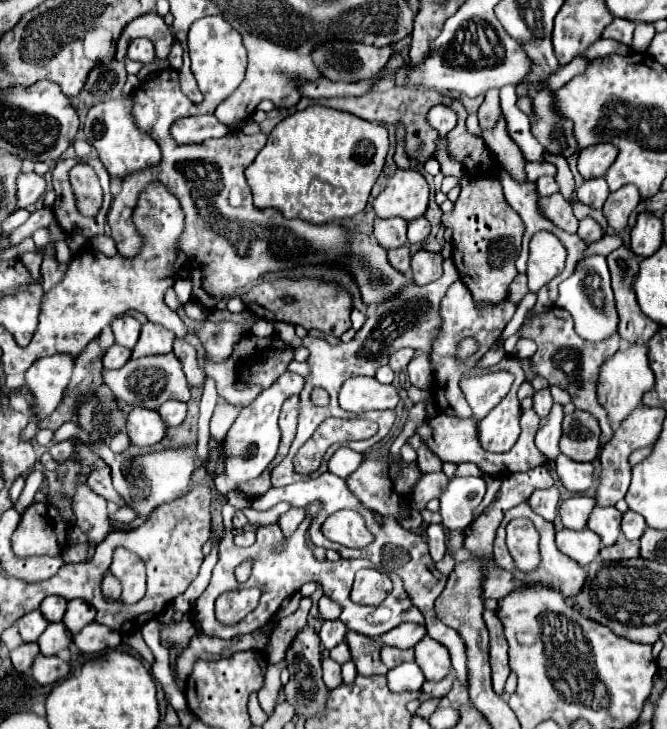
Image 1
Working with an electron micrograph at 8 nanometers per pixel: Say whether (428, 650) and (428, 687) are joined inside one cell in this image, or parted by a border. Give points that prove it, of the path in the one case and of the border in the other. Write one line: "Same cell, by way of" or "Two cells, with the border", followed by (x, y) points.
Two cells, with the border (426, 680), (432, 682), (440, 681), (441, 679), (444, 679), (452, 671)

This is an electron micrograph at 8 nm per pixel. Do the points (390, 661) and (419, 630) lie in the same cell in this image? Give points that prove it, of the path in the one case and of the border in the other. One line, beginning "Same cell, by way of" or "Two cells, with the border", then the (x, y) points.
Two cells, with the border (382, 644), (390, 645), (391, 647), (398, 647), (399, 649), (414, 648)

